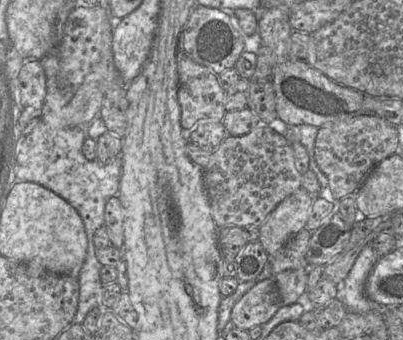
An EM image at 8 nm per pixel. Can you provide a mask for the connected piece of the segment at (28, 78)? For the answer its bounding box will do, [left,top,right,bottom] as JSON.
[17,59,46,108]

